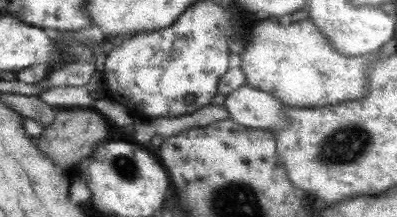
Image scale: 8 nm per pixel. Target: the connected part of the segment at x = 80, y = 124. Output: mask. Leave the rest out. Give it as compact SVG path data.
M69 108L58 110L51 125L44 128L41 137L33 142L45 152L55 164L69 170L73 165L81 163L81 161L90 156L94 147L108 141L109 128L111 124L105 115L96 110L86 108Z

